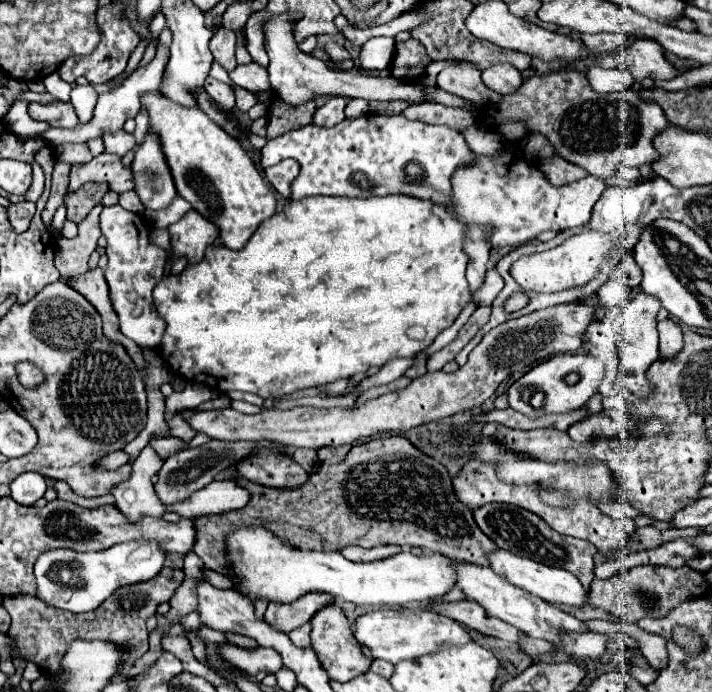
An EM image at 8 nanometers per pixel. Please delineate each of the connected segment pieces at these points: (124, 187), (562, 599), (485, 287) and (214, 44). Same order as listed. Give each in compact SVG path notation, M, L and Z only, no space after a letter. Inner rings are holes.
M107 152L87 164L73 164L69 192L75 192L85 182L107 182L115 192L127 192L135 188L131 168L125 168L119 156Z
M497 550L497 552L491 552L489 554L489 566L501 574L503 578L507 578L511 584L543 598L545 602L551 602L551 604L567 604L567 606L575 606L575 608L583 608L583 606L589 606L589 592L581 586L581 582L567 570L563 568L553 568L553 566L545 566L545 564L539 564L539 562L533 562L529 558L521 558L521 556L515 556L507 550Z
M489 268L479 292L473 296L477 300L477 306L481 306L481 304L489 306L495 300L495 296L501 292L501 288L503 288L503 278L499 276L497 268Z
M221 28L209 42L213 58L219 66L223 66L227 72L231 72L237 62L235 62L235 44L237 44L237 36L231 30Z

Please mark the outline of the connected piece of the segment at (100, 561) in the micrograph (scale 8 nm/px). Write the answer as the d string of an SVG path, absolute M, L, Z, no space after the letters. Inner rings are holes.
M155 540L123 542L101 552L73 552L69 548L55 548L41 554L35 564L39 590L37 598L61 610L89 612L99 608L117 588L155 578L165 566L165 556L165 550Z

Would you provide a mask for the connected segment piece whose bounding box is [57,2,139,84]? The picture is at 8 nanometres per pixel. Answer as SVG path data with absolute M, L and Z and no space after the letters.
M109 4L109 6L101 6L97 10L97 24L99 24L99 30L101 30L101 42L99 46L89 54L89 56L73 56L71 60L67 58L61 66L59 66L59 76L73 84L77 78L87 78L91 84L101 84L101 82L109 82L113 80L115 76L119 76L125 66L127 66L127 60L129 56L133 54L133 50L137 48L139 44L139 36L133 32L129 20L123 14L123 6L121 4Z

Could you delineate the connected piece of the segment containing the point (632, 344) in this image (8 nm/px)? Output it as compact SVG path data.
M639 292L633 300L625 304L621 314L615 320L615 340L617 340L617 354L621 360L621 370L617 374L615 384L627 388L631 394L639 398L647 398L653 394L653 384L645 378L645 372L649 364L653 364L659 358L657 350L657 312L661 304L655 296L649 296L645 292Z

